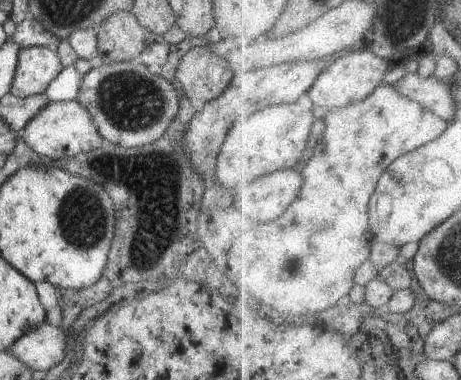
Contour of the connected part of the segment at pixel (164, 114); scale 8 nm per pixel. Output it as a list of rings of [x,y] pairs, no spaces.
[[[136,60],[102,63],[100,67],[90,69],[83,74],[77,99],[91,114],[98,132],[106,142],[122,144],[124,148],[144,146],[162,138],[162,134],[166,132],[166,128],[170,126],[170,122],[176,118],[179,111],[178,92],[174,85],[161,74],[150,73],[145,64],[140,64]]]

